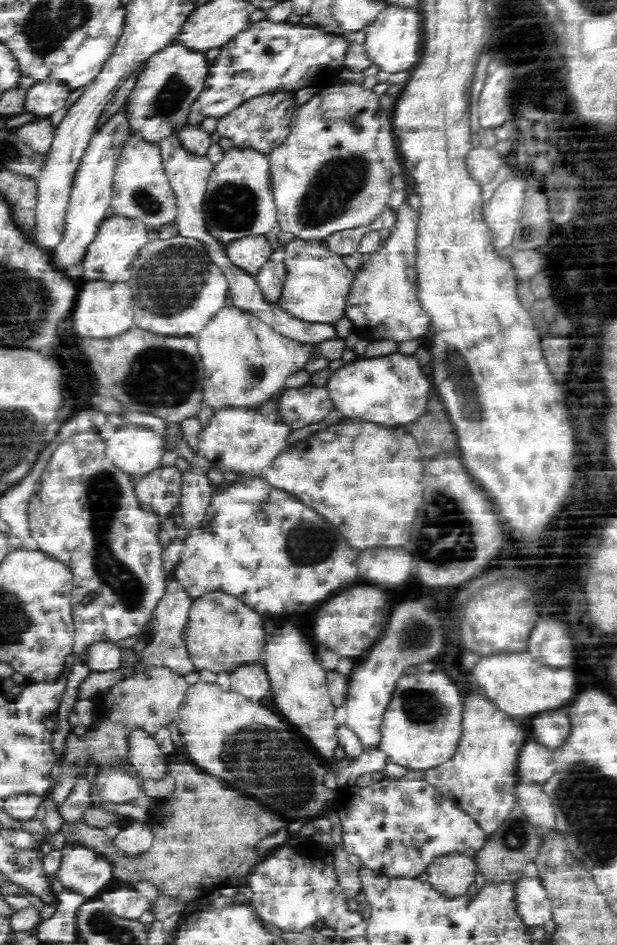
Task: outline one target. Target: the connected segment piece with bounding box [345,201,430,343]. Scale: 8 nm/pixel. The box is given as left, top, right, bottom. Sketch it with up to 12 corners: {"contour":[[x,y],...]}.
{"contour":[[404,201],[363,255],[346,318],[367,340],[424,338],[419,213]]}

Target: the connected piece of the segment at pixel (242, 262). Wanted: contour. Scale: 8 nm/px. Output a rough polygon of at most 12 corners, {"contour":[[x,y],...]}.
{"contour":[[264,235],[225,246],[230,262],[256,276],[273,249]]}

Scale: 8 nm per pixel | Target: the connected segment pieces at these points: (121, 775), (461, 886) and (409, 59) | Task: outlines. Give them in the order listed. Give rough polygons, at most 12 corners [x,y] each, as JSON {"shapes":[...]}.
{"shapes":[[[118,769],[96,775],[100,796],[127,803],[141,794],[141,781]],[[449,852],[426,869],[428,882],[444,896],[468,892],[475,859]],[[388,6],[365,29],[379,71],[414,70],[423,54],[417,8]]]}

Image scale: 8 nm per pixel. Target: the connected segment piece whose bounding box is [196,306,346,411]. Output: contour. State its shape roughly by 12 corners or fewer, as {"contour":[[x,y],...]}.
{"contour":[[222,308],[196,339],[202,397],[214,411],[260,407],[314,356],[318,344]]}

